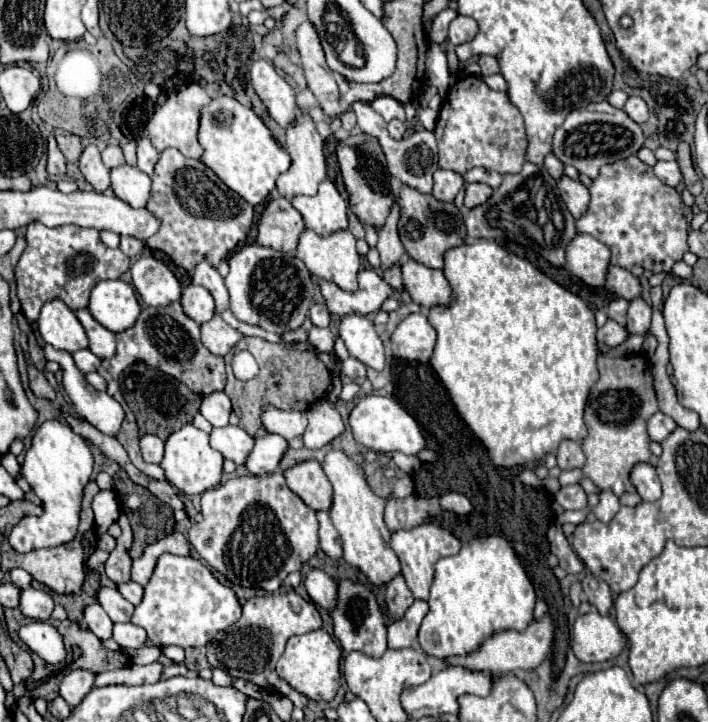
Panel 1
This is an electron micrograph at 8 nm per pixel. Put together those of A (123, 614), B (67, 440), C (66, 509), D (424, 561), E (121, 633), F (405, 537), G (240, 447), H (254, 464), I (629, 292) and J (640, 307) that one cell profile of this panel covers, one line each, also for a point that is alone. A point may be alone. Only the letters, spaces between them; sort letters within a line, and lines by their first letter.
A
B C
D F
E
G
H
I
J

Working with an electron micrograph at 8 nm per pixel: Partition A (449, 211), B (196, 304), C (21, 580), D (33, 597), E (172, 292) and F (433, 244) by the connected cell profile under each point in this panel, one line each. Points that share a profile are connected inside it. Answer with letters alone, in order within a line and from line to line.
A F
B
C
D
E

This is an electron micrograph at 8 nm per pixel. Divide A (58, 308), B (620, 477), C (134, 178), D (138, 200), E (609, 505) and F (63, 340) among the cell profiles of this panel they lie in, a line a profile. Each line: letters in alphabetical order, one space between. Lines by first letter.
A F
B
C D
E

